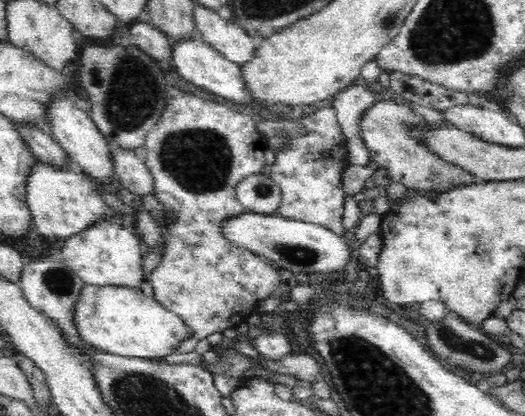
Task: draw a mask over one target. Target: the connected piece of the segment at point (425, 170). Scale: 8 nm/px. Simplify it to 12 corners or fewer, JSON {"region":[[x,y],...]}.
{"region":[[379,97],[360,134],[391,181],[439,194],[474,183],[409,134],[429,125]]}

